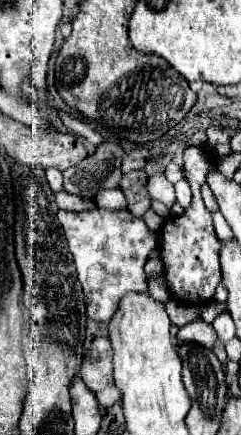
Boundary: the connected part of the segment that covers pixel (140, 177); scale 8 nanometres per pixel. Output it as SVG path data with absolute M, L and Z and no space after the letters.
M143 169L123 175L119 189L123 191L123 195L125 195L127 203L129 203L127 209L133 215L143 217L143 213L151 209L151 197L147 193L147 173Z

